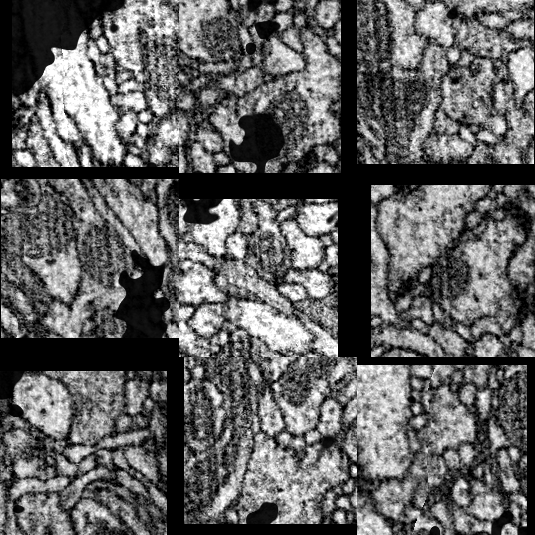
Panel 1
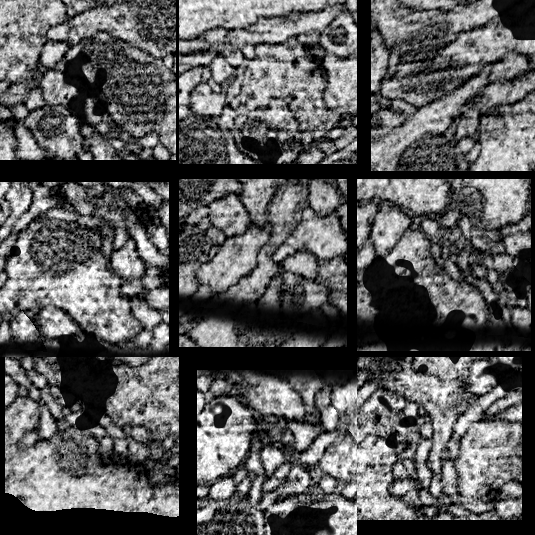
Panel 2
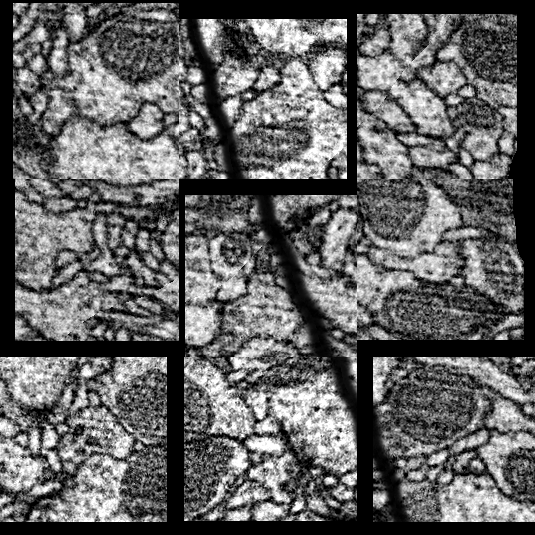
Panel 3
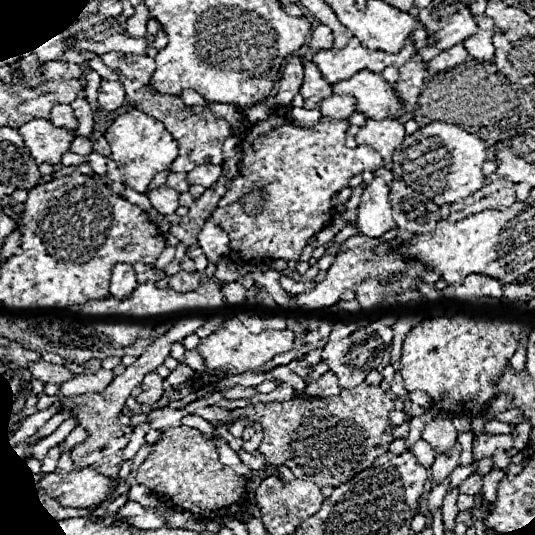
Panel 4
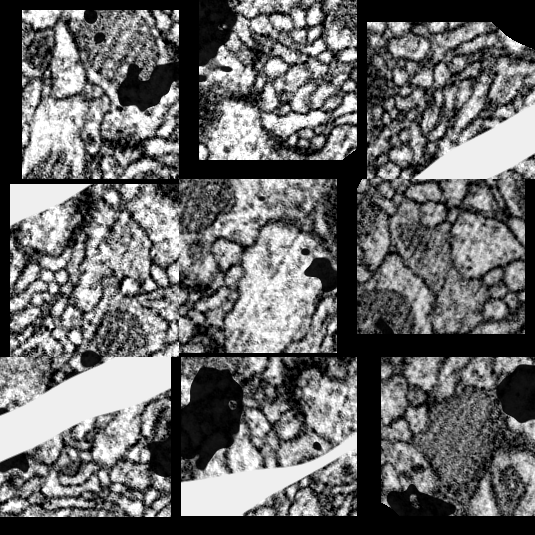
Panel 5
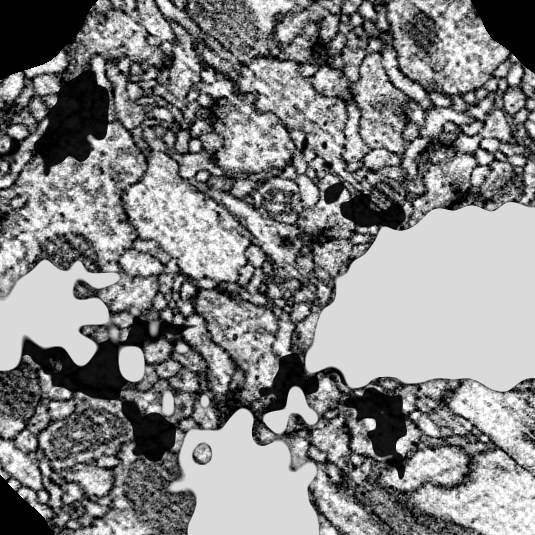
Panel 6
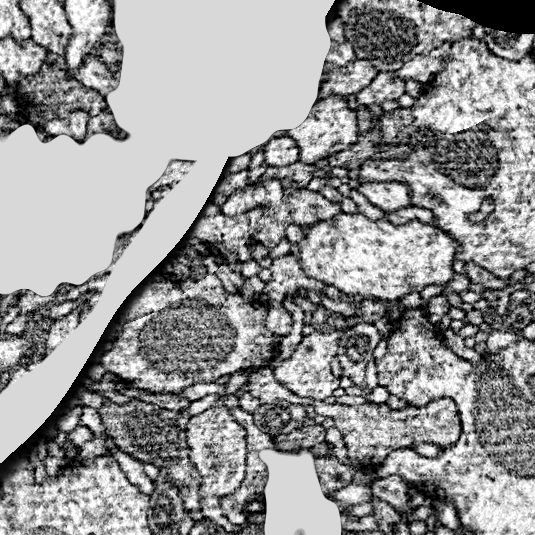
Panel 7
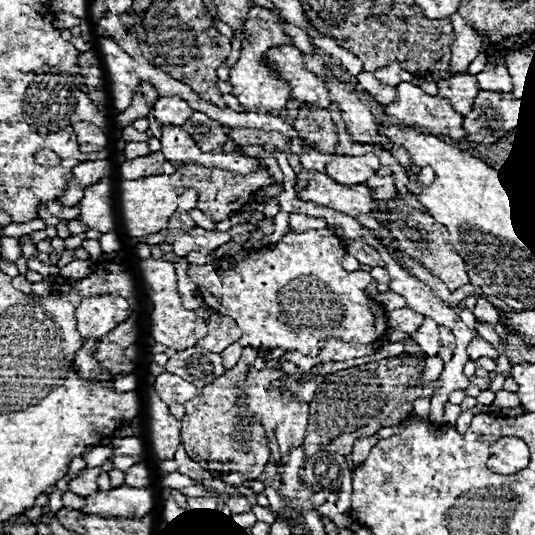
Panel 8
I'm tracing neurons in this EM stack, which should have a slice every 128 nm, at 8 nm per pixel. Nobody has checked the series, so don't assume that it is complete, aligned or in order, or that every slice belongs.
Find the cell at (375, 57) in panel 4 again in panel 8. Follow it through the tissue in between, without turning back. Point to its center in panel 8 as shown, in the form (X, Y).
(417, 110)

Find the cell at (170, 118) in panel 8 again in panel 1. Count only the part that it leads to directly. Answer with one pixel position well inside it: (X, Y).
(488, 349)

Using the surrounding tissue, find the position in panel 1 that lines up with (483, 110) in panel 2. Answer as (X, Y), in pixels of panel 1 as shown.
(170, 198)

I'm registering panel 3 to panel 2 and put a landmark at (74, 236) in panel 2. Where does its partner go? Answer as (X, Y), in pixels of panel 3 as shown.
(124, 33)

